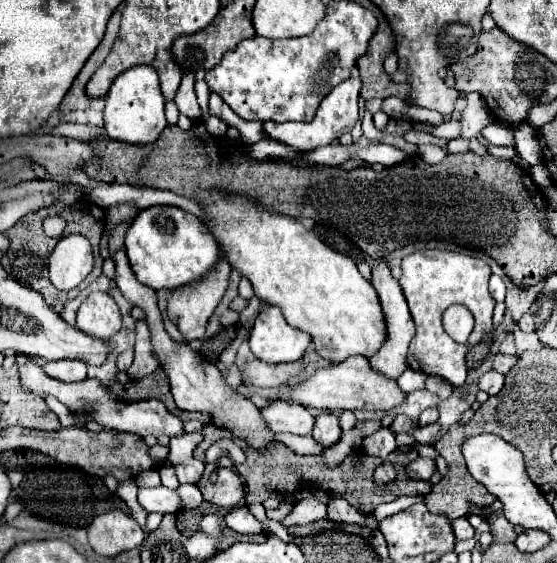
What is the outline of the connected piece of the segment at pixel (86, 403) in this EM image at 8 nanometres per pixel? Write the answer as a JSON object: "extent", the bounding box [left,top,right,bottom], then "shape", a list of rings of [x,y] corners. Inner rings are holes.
{"extent":[16,354,186,438],"shape":[[[18,354],[16,356],[16,366],[20,370],[20,378],[22,378],[22,386],[38,396],[56,396],[68,410],[74,410],[74,412],[92,412],[88,418],[96,420],[98,424],[102,424],[104,428],[112,428],[112,430],[118,430],[118,432],[130,432],[130,434],[138,434],[138,436],[168,436],[168,438],[174,438],[174,436],[182,436],[186,434],[184,432],[184,426],[180,424],[180,420],[176,416],[172,416],[166,406],[160,402],[160,400],[142,400],[142,402],[136,402],[136,404],[122,404],[122,402],[116,402],[108,390],[104,390],[104,386],[94,380],[94,378],[86,378],[84,382],[72,382],[72,384],[66,384],[66,382],[60,382],[60,380],[54,380],[50,376],[44,374],[44,370],[40,366],[36,366],[34,362],[28,360],[28,356],[24,354]]]}

